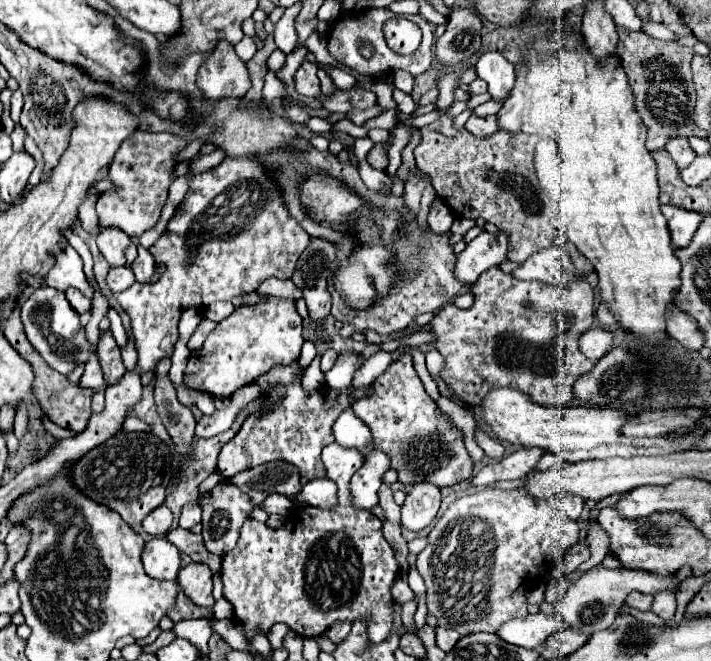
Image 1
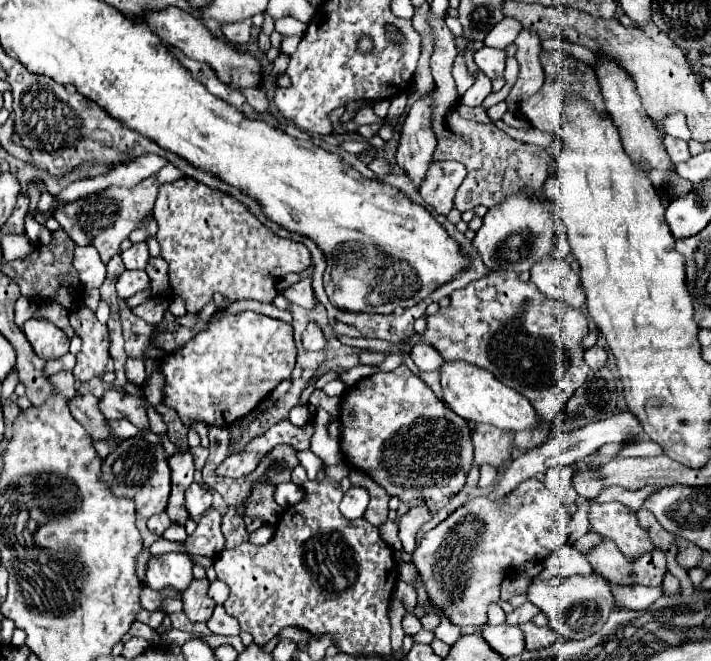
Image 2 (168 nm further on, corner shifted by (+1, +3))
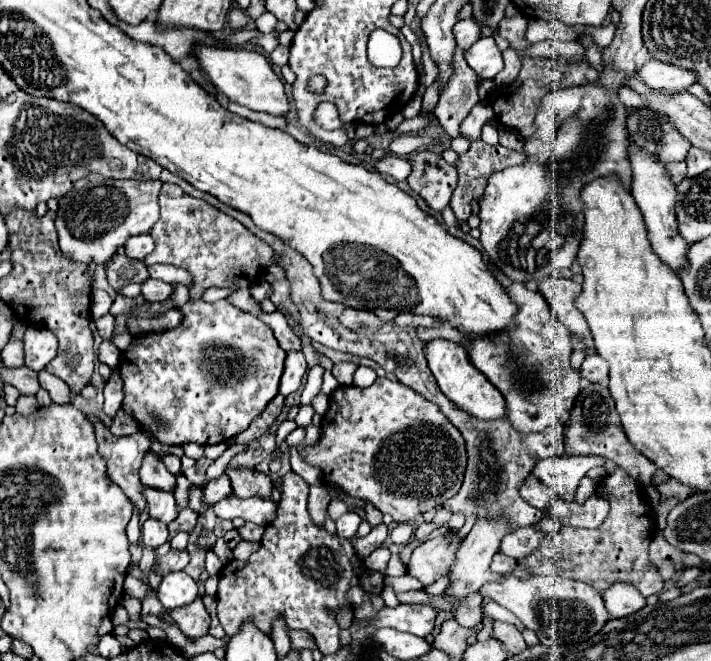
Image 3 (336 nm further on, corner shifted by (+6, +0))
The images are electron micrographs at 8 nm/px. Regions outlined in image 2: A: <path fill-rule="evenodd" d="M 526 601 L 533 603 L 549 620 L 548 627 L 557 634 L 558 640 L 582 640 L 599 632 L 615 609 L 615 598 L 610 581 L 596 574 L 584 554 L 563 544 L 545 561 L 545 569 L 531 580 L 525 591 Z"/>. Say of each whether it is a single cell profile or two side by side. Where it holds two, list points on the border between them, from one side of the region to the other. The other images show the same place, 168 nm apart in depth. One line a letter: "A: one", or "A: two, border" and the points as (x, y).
A: two, border (594, 573), (564, 576), (535, 579)

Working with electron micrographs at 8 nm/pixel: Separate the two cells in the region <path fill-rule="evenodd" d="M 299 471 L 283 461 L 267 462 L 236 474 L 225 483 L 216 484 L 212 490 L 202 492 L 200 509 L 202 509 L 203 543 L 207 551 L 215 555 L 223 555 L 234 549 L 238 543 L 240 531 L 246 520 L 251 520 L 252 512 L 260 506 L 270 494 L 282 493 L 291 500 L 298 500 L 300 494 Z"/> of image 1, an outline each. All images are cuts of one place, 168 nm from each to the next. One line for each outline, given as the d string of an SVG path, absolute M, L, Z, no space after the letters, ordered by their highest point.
M283 461L267 462L267 464L260 464L260 466L255 466L255 468L250 468L239 474L236 474L229 480L229 483L234 483L238 488L246 491L246 495L250 495L254 505L260 506L270 494L282 493L285 494L291 500L298 500L300 494L300 484L299 484L299 471Z
M228 481L216 484L212 490L199 494L199 497L199 505L202 509L201 536L203 536L203 543L205 543L207 551L223 557L226 552L235 548L242 526L246 520L251 520L252 512L257 508L257 505L254 505L250 495L246 495L246 491Z

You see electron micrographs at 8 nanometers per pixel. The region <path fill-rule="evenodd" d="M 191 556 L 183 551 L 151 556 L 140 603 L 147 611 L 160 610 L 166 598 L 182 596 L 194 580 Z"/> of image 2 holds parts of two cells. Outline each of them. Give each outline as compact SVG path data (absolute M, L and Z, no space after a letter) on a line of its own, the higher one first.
M183 551L151 556L147 566L145 585L154 591L176 590L178 596L194 580L191 556Z
M145 585L140 594L141 607L150 612L160 610L162 603L168 597L176 598L178 593L176 593L176 590L171 589L154 591Z

